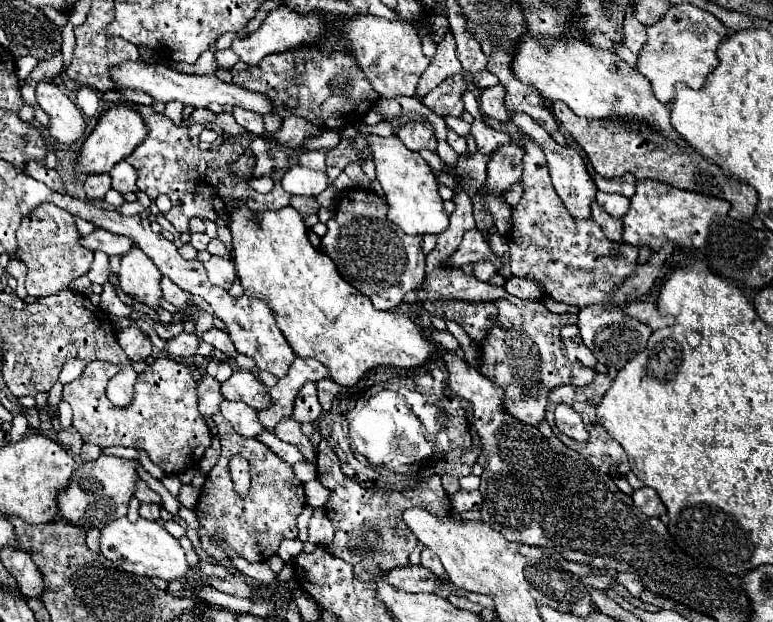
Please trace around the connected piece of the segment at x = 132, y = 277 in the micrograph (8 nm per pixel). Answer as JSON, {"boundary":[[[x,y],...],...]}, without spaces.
{"boundary":[[[133,247],[129,255],[121,257],[119,285],[127,295],[131,295],[141,303],[147,303],[153,309],[159,307],[161,299],[159,279],[161,279],[159,269],[139,247]]]}

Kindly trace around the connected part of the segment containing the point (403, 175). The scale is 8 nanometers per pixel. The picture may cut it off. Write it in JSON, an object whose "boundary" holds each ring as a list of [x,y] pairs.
{"boundary":[[[365,135],[373,151],[377,179],[387,201],[387,219],[393,221],[407,235],[439,235],[449,227],[449,215],[443,209],[443,199],[437,193],[437,181],[431,167],[417,151],[409,151],[397,135],[377,137]]]}

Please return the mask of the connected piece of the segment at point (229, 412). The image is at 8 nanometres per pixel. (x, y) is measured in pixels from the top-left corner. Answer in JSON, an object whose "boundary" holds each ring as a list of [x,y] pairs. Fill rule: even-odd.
{"boundary":[[[223,401],[219,407],[221,407],[221,415],[233,425],[233,429],[239,435],[255,437],[257,433],[263,431],[261,423],[257,423],[257,411],[253,411],[247,403]]]}

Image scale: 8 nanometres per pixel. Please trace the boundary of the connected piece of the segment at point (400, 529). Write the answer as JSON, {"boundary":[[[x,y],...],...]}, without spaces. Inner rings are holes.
{"boundary":[[[321,439],[319,447],[317,447],[317,473],[319,473],[317,477],[319,477],[321,485],[331,491],[323,509],[335,527],[335,537],[325,549],[335,557],[345,559],[353,567],[357,579],[363,579],[363,581],[377,579],[395,567],[411,565],[409,555],[411,555],[413,547],[417,545],[417,539],[403,521],[405,509],[421,505],[435,517],[445,517],[451,513],[449,497],[443,491],[443,487],[439,487],[437,475],[433,475],[433,477],[431,475],[429,477],[413,475],[413,477],[417,477],[417,497],[415,497],[415,491],[411,497],[411,489],[401,489],[401,491],[369,489],[369,487],[363,487],[357,481],[343,475],[339,457],[329,447],[327,439]]]}

